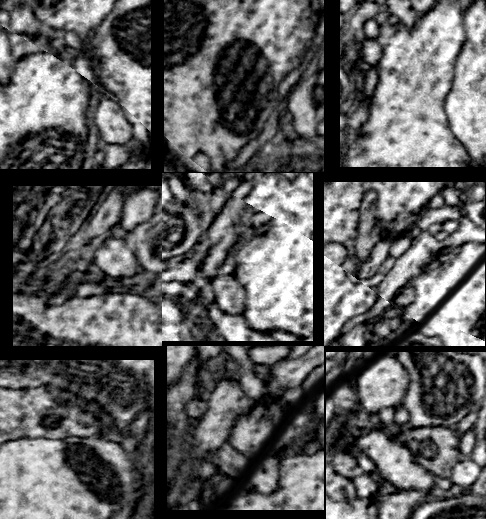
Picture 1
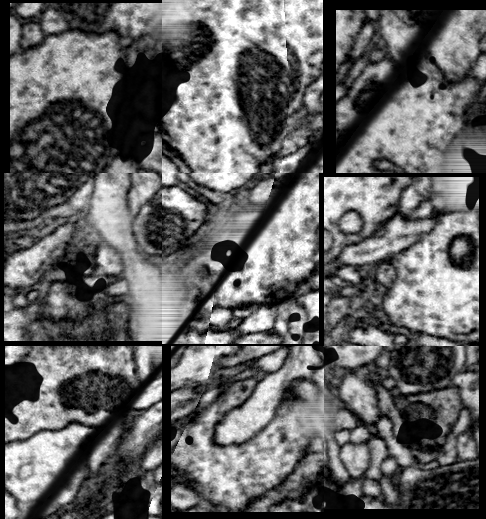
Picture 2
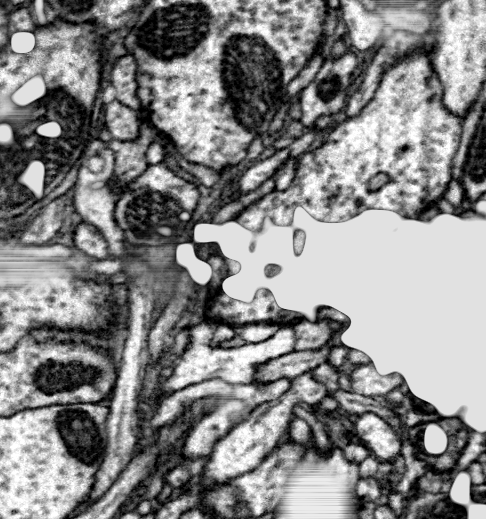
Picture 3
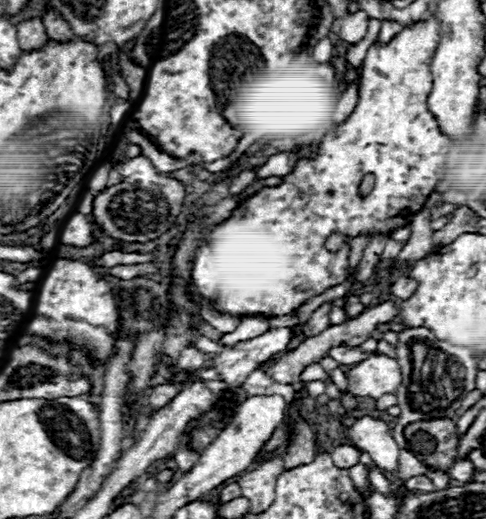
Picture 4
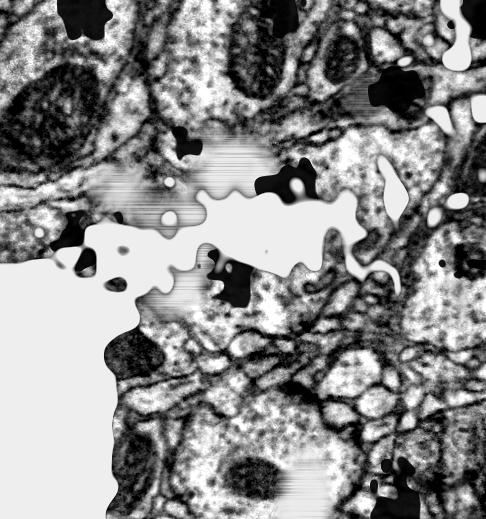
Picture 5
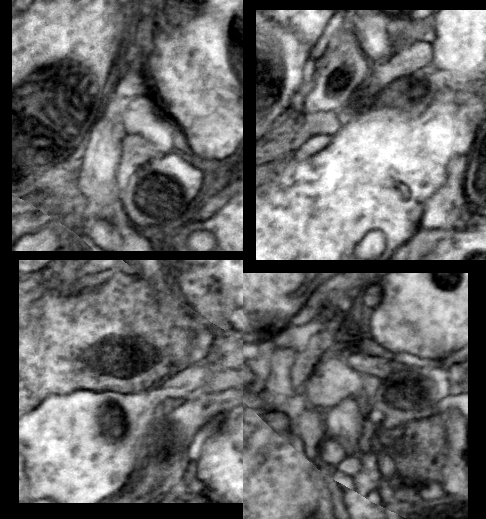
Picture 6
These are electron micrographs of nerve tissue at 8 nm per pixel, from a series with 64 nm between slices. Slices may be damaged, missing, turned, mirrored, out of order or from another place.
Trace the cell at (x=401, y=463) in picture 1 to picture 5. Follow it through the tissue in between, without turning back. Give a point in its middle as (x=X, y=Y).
(x=377, y=402)

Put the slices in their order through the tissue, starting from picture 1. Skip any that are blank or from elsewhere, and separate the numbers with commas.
1, 4, 3, 2, 6, 5

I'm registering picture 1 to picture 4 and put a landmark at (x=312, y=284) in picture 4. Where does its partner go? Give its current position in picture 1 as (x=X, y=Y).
(x=343, y=316)

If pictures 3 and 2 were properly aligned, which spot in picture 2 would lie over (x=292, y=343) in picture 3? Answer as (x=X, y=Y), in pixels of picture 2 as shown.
(x=275, y=319)

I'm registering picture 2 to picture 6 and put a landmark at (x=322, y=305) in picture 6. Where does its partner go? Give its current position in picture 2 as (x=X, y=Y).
(x=331, y=280)

